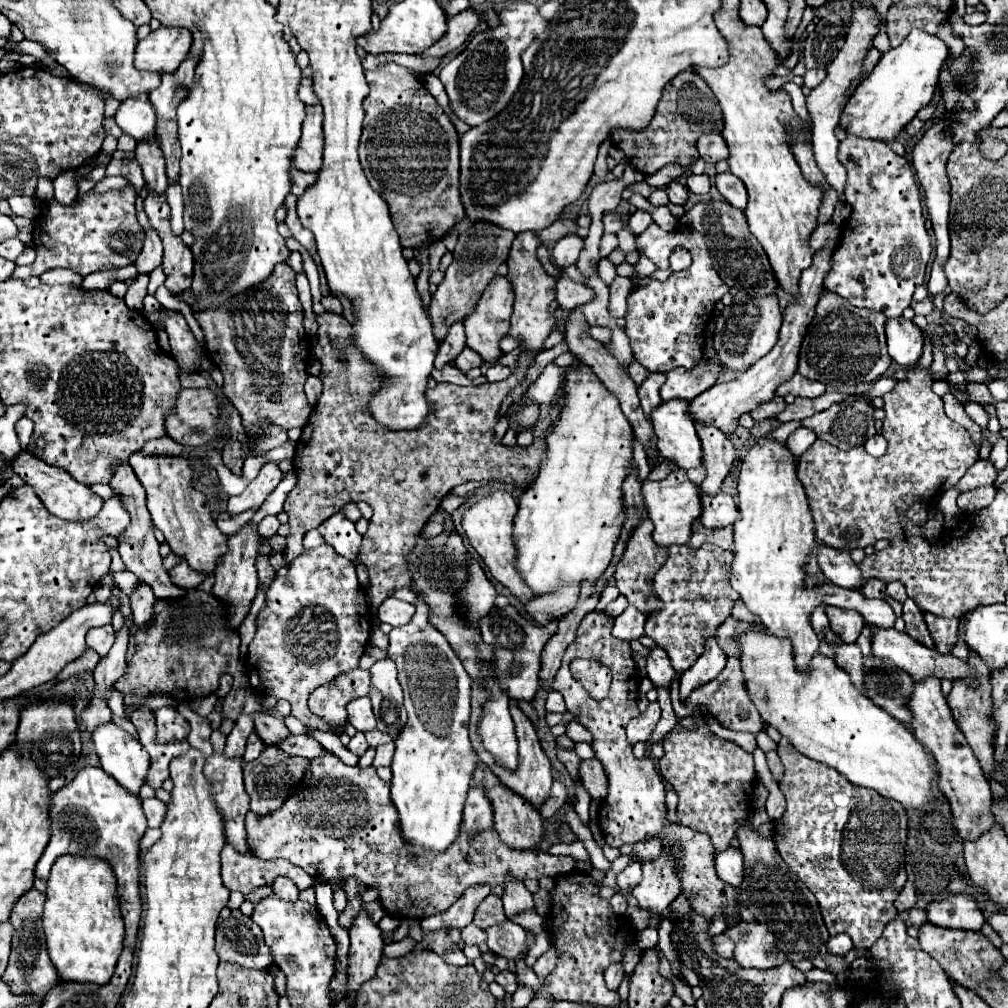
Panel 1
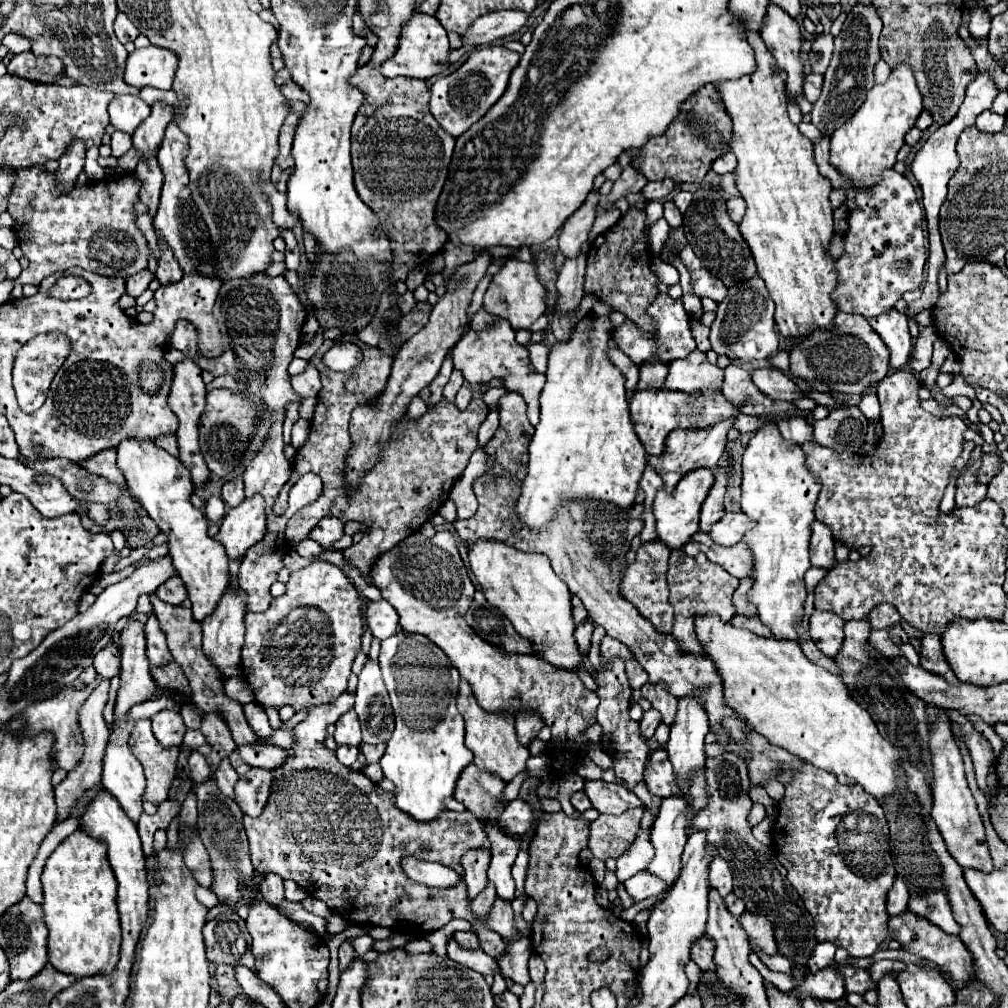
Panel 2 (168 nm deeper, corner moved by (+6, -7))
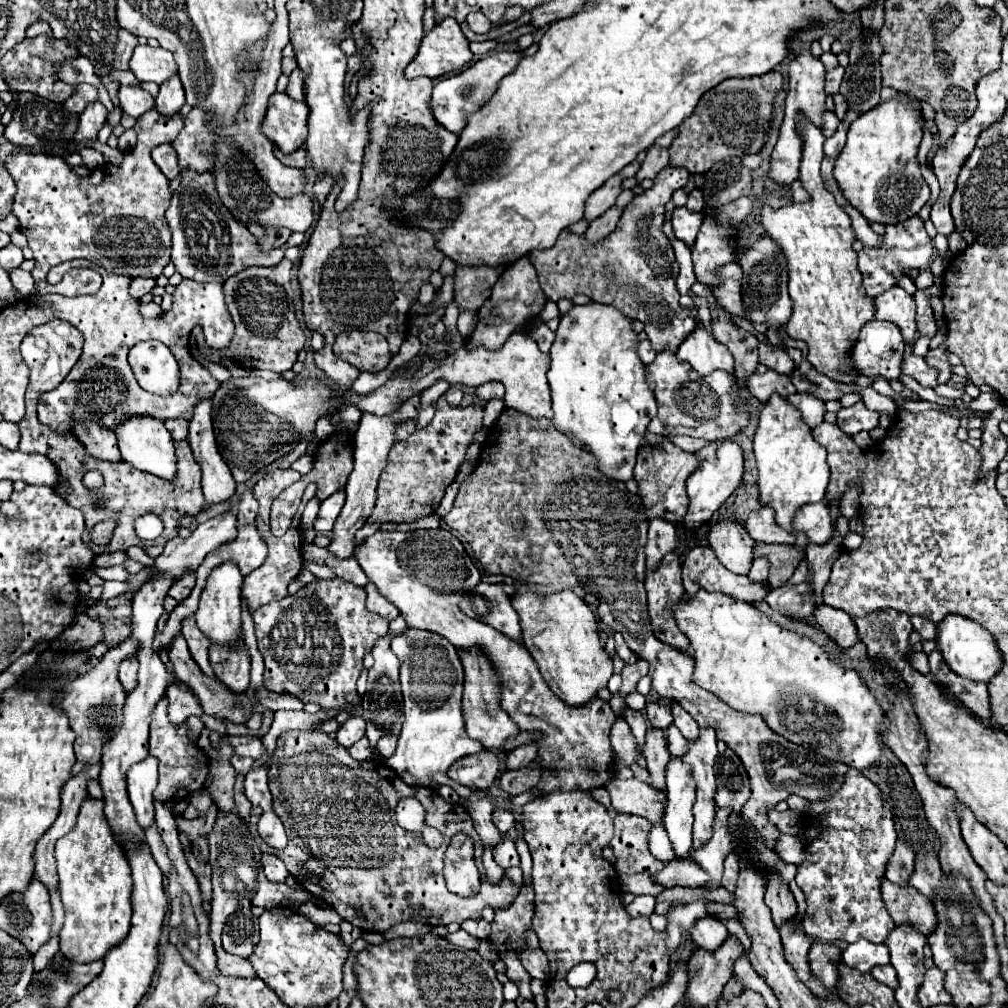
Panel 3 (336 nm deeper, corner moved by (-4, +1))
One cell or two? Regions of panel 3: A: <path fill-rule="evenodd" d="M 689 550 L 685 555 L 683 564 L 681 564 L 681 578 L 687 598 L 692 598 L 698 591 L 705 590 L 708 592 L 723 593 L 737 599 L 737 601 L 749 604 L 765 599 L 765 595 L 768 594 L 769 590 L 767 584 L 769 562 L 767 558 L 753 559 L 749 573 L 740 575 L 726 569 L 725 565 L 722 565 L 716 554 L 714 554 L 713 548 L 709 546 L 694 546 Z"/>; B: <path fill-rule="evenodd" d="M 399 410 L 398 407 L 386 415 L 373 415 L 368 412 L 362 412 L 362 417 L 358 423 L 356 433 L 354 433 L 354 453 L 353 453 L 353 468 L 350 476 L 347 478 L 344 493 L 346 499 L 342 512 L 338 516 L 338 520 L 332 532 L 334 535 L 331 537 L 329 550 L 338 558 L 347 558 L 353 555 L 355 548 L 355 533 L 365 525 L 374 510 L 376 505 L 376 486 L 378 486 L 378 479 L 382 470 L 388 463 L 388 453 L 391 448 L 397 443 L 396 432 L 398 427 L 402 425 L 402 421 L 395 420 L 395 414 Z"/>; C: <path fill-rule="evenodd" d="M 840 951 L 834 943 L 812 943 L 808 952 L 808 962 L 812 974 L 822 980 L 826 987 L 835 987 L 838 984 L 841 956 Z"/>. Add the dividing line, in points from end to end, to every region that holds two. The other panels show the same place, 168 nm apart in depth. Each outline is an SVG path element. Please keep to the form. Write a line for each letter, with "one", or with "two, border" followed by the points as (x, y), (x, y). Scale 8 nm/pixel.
A: two, border (746, 576), (754, 582), (767, 585)
B: one
C: one

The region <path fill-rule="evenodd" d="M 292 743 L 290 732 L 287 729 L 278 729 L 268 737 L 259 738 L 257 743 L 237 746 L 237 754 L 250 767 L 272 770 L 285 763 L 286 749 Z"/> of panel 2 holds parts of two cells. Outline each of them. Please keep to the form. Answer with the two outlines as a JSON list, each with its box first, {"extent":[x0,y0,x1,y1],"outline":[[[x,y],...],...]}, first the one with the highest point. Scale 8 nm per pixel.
[{"extent":[259,729,292,749],"outline":[[[287,729],[275,730],[272,735],[268,737],[259,738],[259,743],[272,744],[275,746],[282,747],[282,749],[289,749],[292,746],[292,736]]]},{"extent":[237,743,286,770],"outline":[[[253,743],[237,746],[237,754],[250,767],[272,770],[285,763],[286,749],[272,744]]]}]

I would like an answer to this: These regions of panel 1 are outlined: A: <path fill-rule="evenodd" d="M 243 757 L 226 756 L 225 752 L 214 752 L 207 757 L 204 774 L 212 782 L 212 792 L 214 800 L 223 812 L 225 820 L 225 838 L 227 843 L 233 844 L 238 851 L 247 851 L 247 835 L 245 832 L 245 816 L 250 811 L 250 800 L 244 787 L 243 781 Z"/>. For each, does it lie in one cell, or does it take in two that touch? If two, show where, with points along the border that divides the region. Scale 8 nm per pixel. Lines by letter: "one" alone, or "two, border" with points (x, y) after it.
A: one

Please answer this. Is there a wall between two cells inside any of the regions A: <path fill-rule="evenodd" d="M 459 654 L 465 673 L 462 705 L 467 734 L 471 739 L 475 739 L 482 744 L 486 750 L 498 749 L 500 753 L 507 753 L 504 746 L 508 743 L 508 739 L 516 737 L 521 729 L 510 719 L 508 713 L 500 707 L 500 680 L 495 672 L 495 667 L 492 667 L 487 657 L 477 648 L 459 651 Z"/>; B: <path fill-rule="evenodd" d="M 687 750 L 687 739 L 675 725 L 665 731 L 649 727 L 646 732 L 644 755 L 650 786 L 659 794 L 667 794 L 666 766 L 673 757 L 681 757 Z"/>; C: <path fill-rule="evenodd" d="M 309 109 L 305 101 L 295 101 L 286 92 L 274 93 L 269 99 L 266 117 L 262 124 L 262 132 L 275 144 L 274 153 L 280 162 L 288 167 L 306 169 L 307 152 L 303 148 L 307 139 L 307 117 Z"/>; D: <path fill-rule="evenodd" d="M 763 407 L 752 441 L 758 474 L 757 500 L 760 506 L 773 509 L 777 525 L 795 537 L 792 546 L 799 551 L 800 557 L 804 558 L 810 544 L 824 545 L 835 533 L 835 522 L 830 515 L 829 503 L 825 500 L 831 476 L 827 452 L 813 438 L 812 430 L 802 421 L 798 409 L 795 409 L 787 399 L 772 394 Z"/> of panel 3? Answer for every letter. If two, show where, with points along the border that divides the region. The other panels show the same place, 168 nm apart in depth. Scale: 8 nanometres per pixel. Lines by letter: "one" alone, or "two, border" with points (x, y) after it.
A: one
B: two, border (665, 731), (666, 748), (673, 756)
C: two, border (275, 146), (285, 154), (291, 153), (300, 147), (302, 148)
D: two, border (824, 500), (804, 504), (793, 516), (792, 523), (794, 528), (801, 530), (812, 542)

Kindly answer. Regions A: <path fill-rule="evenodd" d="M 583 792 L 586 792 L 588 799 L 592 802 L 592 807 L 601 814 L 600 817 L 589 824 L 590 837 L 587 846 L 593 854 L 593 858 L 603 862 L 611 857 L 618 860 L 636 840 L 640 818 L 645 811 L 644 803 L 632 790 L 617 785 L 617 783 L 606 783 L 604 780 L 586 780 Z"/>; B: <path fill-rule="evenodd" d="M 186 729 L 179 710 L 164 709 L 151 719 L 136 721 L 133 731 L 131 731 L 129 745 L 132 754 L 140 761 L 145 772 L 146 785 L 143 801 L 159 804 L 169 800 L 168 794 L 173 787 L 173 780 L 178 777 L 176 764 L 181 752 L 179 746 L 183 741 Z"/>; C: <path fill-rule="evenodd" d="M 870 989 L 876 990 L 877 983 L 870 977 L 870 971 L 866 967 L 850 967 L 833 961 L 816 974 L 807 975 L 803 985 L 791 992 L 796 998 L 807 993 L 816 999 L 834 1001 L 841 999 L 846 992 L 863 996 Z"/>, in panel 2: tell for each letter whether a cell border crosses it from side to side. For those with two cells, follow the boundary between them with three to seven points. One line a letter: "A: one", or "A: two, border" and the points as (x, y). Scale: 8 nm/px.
A: two, border (643, 807), (633, 807), (619, 814), (601, 814)
B: two, border (151, 719), (150, 728), (153, 735), (164, 746), (178, 746)
C: two, border (844, 966), (839, 969), (839, 972), (844, 978), (845, 992)

